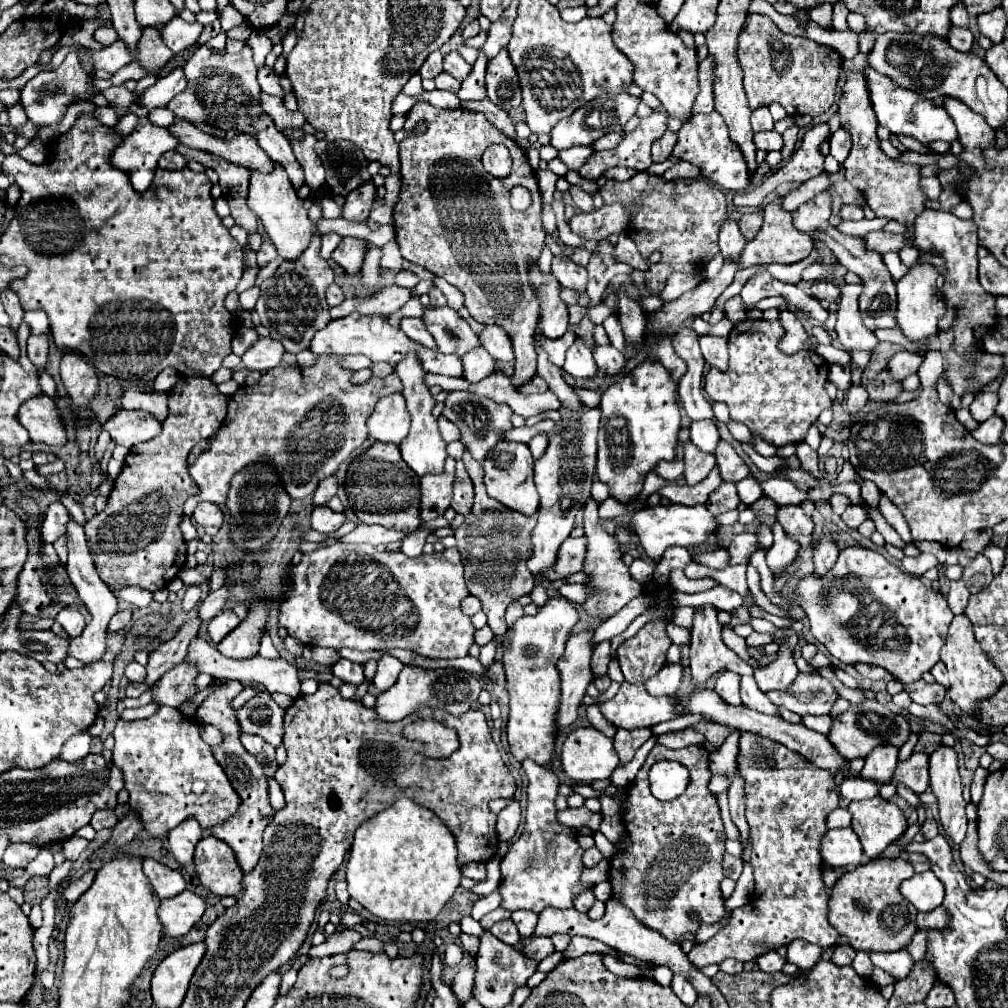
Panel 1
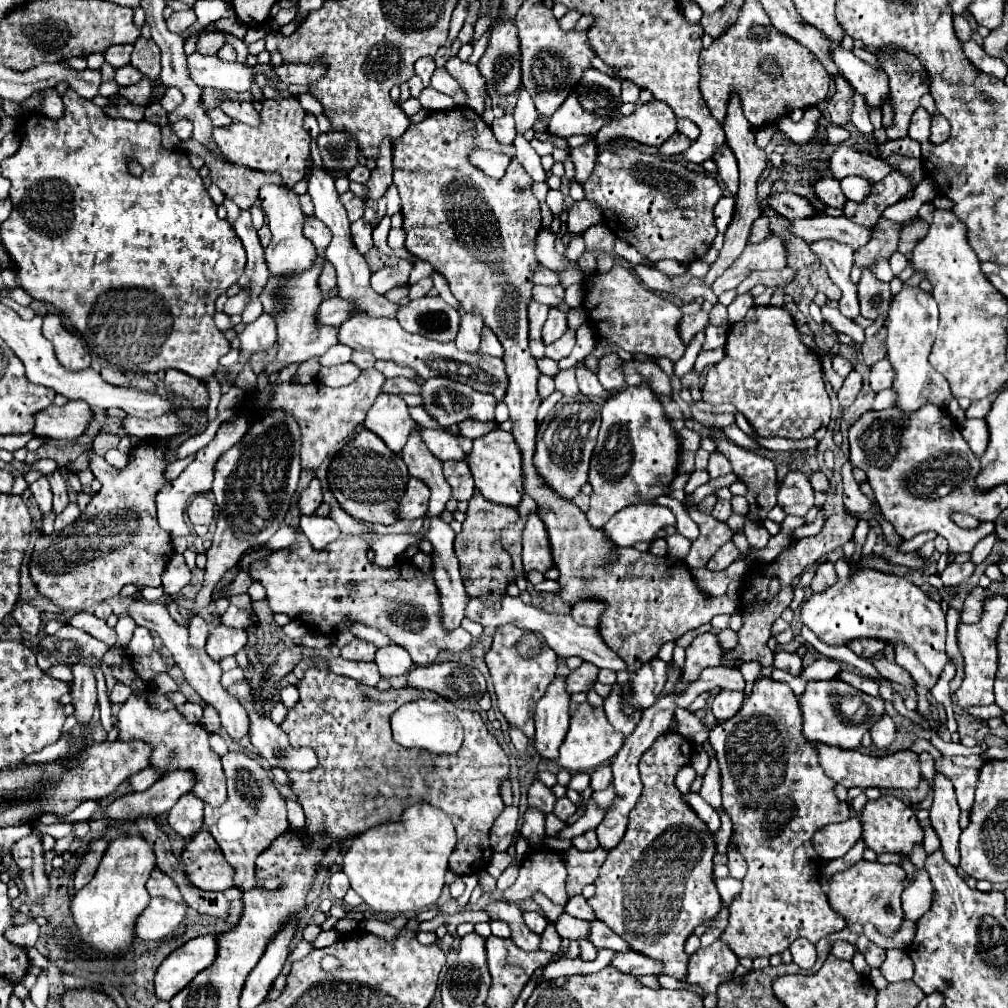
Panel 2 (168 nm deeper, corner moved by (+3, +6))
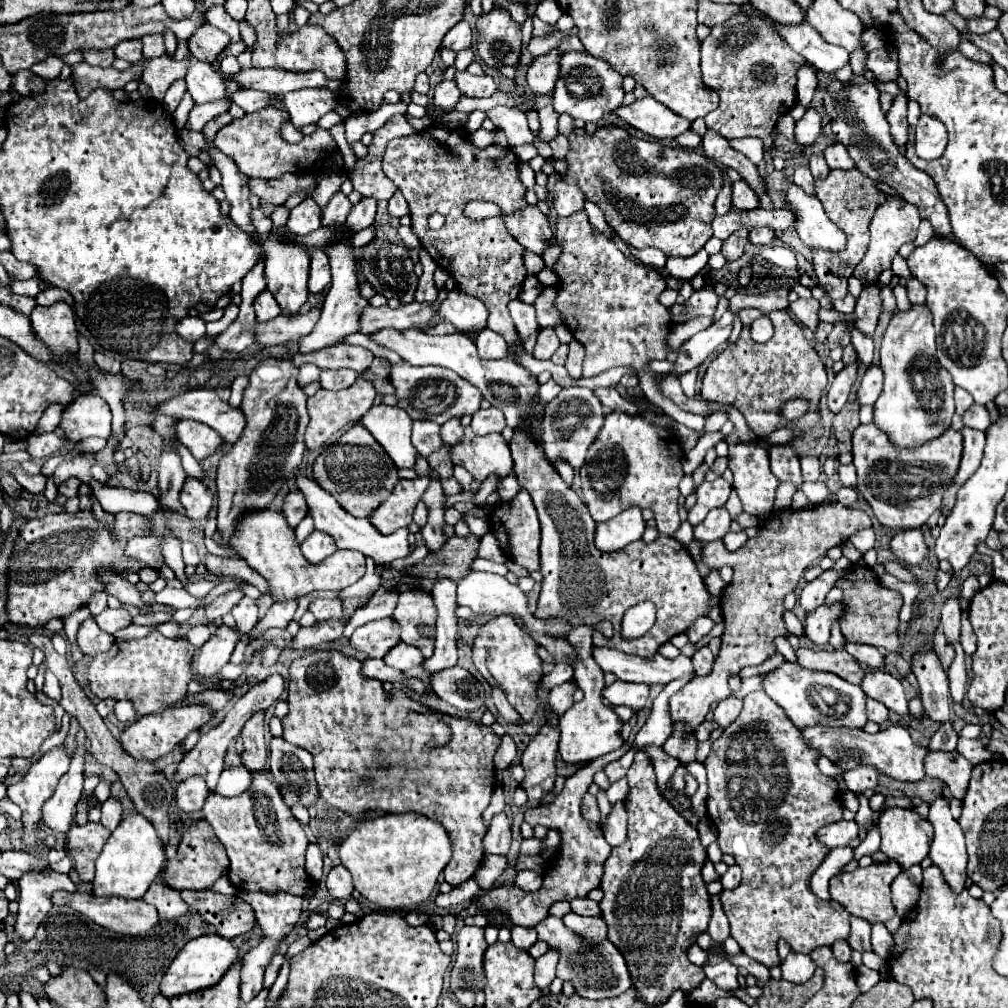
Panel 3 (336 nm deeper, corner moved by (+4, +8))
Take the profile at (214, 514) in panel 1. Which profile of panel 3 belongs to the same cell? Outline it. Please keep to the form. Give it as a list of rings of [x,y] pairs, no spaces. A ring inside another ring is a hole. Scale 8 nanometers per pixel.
[[[188,477],[182,487],[182,507],[188,517],[196,521],[204,521],[208,519],[214,507],[214,495],[200,479]]]

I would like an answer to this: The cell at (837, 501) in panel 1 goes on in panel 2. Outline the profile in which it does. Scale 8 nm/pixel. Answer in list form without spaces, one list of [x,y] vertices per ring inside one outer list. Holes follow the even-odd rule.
[[[813,471],[809,475],[809,483],[811,483],[811,487],[815,491],[827,491],[829,489],[829,481],[827,481],[827,477],[821,471]]]

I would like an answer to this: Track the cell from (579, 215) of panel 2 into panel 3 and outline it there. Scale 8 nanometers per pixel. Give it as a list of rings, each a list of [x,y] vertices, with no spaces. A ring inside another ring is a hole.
[[[564,181],[556,183],[556,189],[552,191],[552,207],[558,213],[558,217],[570,217],[584,209],[586,195],[576,187],[568,185]]]

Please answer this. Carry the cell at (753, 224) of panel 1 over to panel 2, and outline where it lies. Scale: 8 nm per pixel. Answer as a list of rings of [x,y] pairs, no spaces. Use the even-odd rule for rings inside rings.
[[[761,215],[753,227],[751,227],[751,235],[749,235],[749,243],[761,243],[765,237],[769,235],[769,221],[765,215]]]

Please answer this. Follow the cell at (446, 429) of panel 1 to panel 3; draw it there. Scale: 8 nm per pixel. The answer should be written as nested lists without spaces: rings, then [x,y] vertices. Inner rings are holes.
[[[490,407],[490,409],[476,411],[470,427],[476,435],[488,435],[488,433],[500,433],[506,425],[504,425],[502,411],[496,407]]]

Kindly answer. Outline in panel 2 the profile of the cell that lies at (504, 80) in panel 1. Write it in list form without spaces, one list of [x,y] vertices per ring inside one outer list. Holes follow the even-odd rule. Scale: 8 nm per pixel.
[[[513,21],[495,23],[491,27],[487,51],[477,67],[487,83],[495,85],[499,93],[509,95],[517,91],[521,83],[521,53]]]

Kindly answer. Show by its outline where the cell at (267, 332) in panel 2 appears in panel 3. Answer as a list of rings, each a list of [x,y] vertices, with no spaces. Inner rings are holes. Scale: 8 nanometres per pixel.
[[[266,289],[258,295],[258,299],[254,301],[254,311],[256,311],[256,321],[258,323],[268,323],[270,319],[278,317],[282,311],[274,299],[274,295]]]

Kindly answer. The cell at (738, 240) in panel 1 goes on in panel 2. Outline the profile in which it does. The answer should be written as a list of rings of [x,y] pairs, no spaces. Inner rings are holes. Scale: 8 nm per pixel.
[[[733,195],[721,197],[719,203],[715,205],[715,223],[717,223],[717,229],[719,229],[721,233],[725,233],[727,225],[731,223],[733,211],[735,211],[735,197],[733,197]]]

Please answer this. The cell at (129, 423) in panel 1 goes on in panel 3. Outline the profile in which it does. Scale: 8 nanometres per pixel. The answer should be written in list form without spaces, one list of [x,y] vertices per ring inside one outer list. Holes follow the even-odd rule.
[[[176,421],[174,423],[174,431],[176,437],[182,445],[186,445],[190,449],[190,453],[200,461],[204,457],[208,457],[216,447],[220,447],[224,441],[218,437],[218,433],[214,429],[210,429],[204,423],[198,421]]]

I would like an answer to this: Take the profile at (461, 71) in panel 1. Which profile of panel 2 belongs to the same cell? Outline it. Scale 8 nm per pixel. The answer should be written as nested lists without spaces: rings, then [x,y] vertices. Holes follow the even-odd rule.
[[[459,57],[449,59],[445,69],[459,83],[459,87],[465,91],[465,95],[467,95],[465,107],[469,107],[481,115],[485,111],[485,97],[487,97],[489,89],[487,89],[483,75],[479,73],[479,69],[467,61],[459,61]]]

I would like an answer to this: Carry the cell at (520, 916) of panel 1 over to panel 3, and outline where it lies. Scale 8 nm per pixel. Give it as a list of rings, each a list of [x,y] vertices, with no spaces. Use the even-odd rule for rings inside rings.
[[[552,915],[542,919],[542,923],[538,923],[534,929],[538,931],[538,939],[546,941],[550,947],[560,949],[560,963],[556,977],[560,977],[562,981],[572,981],[578,995],[588,999],[606,999],[606,997],[618,997],[628,987],[632,987],[626,961],[622,953],[608,939],[602,941],[600,945],[590,945],[588,941],[580,939],[570,929],[566,929],[562,919],[556,919]]]

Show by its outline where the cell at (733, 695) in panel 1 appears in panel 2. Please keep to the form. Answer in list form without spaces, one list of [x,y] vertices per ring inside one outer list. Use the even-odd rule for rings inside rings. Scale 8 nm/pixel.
[[[723,689],[715,699],[713,699],[713,715],[717,721],[727,721],[731,719],[743,703],[743,691],[727,691]]]

